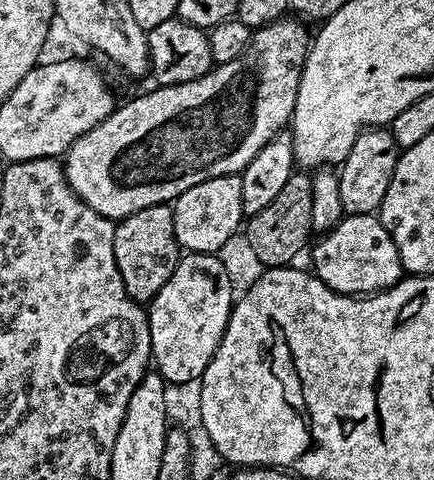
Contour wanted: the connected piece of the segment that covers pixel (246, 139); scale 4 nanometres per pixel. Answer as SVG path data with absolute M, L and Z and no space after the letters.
M281 19L269 25L263 25L261 29L255 30L250 39L250 43L244 48L242 55L238 55L238 59L230 59L230 63L216 65L204 77L194 79L190 83L152 87L149 93L144 93L141 97L136 97L133 101L126 102L125 105L117 104L115 108L113 108L112 114L106 119L102 119L102 123L98 123L98 127L94 127L88 131L86 135L82 135L78 138L75 143L70 146L66 156L63 158L64 174L73 191L77 193L91 209L98 211L98 215L108 217L113 223L119 223L123 221L124 218L134 215L146 207L166 205L175 201L176 198L182 195L182 191L190 191L190 187L194 187L206 179L214 179L222 175L239 175L243 173L244 168L250 163L250 159L254 159L254 155L258 155L258 151L262 151L262 147L266 147L266 143L270 143L270 139L274 139L274 135L285 132L286 126L292 120L294 103L298 95L298 83L300 82L302 71L304 70L304 61L308 58L310 33L307 33L298 22L288 20L289 19Z

